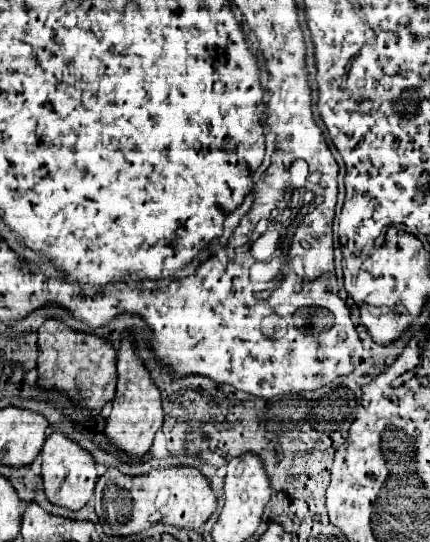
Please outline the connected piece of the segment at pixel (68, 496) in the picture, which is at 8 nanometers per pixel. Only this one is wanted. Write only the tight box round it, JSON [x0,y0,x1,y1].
[40,433,98,511]

